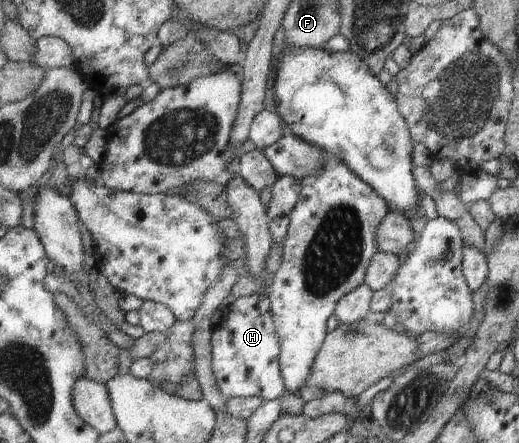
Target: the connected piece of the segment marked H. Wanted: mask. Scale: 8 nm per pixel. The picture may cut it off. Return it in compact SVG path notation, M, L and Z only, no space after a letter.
M267 294L237 297L222 312L220 328L212 331L214 376L226 400L260 397L273 401L287 393L281 371L280 338L270 308L272 302Z

